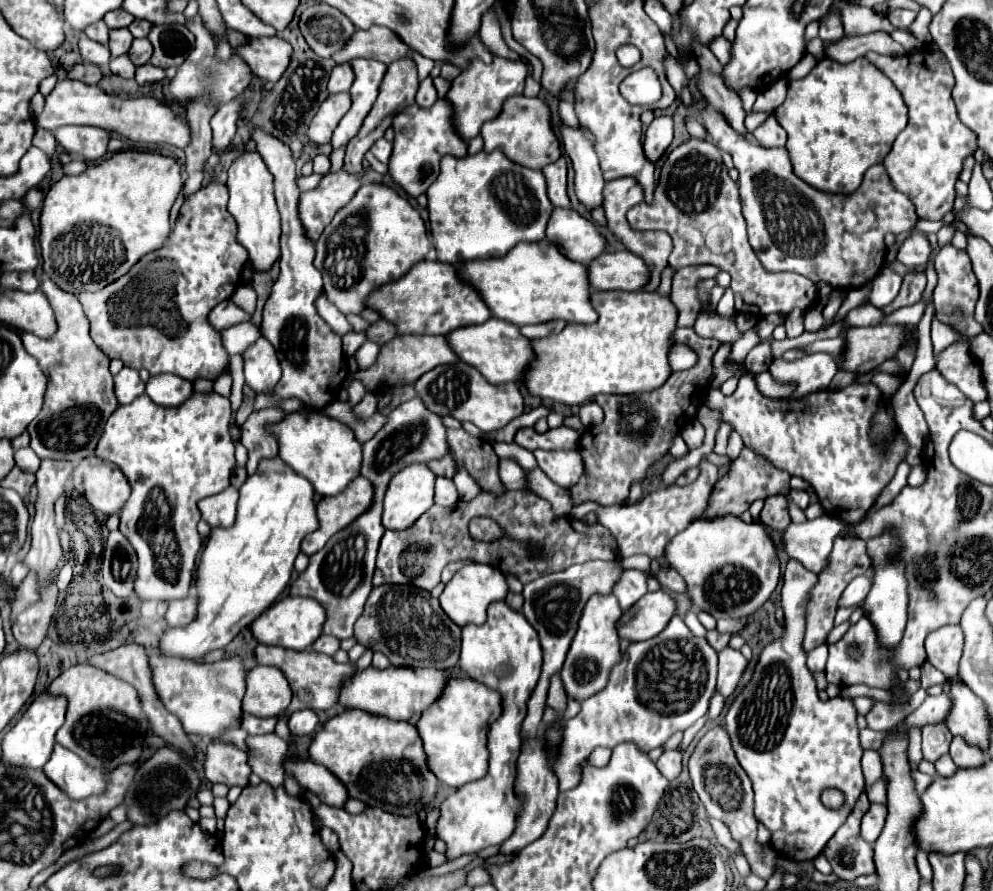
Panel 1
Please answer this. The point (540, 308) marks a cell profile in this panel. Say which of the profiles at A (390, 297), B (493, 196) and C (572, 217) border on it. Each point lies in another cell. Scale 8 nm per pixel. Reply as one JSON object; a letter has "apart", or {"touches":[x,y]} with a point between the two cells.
{"A":{"touches":[476,290]},"B":{"touches":[502,255]},"C":{"touches":[563,252]}}

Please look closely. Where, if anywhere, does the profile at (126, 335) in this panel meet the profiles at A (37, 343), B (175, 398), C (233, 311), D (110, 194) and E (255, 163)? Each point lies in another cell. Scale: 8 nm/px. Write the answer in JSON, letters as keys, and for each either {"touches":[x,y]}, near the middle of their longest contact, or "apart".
{"A":{"touches":[89,330]},"B":{"touches":[172,374]},"C":{"touches":[211,310]},"D":{"touches":[129,270]},"E":{"touches":[236,223]}}

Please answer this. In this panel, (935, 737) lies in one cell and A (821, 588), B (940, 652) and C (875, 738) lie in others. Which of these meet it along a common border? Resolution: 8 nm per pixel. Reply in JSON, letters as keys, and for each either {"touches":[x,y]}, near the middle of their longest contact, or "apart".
{"A":"apart","B":"apart","C":"apart"}

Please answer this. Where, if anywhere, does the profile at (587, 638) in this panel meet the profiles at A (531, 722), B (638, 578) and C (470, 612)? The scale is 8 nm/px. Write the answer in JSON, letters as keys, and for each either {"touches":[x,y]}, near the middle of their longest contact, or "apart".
{"A":{"touches":[578,623]},"B":{"touches":[617,601]},"C":"apart"}

